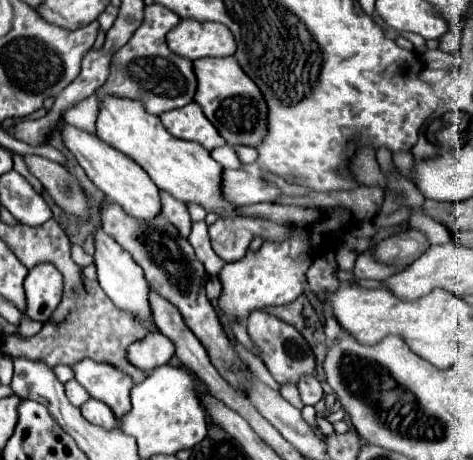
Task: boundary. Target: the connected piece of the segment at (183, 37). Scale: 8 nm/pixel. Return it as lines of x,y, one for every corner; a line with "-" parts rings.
194,18
180,20
166,36
168,48
188,60
204,56
232,56
236,52
234,36
220,22
198,22

